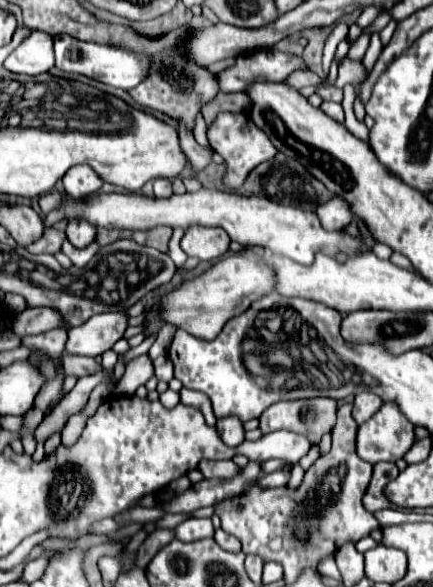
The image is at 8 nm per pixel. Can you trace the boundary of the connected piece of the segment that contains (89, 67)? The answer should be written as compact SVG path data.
M69 34L53 36L53 52L55 52L55 68L69 74L81 74L87 78L93 78L97 82L103 82L113 88L131 90L135 88L145 76L149 68L149 58L143 54L133 54L125 50L117 50L111 46L99 46L93 42L83 42L77 38L71 38Z

